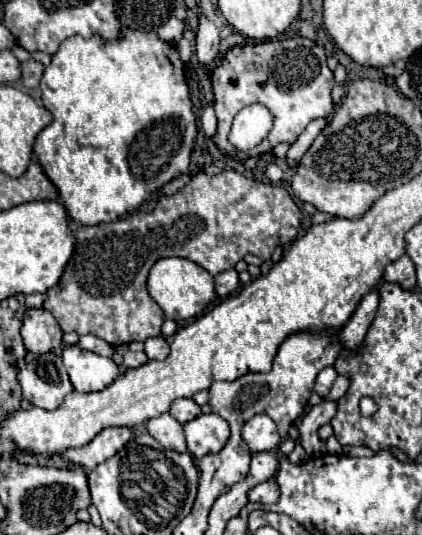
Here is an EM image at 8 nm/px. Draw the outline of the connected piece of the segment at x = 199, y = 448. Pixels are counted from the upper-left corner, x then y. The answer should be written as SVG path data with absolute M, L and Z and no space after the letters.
M200 414L184 426L188 452L194 458L202 458L206 454L216 454L230 438L228 422L218 414Z

